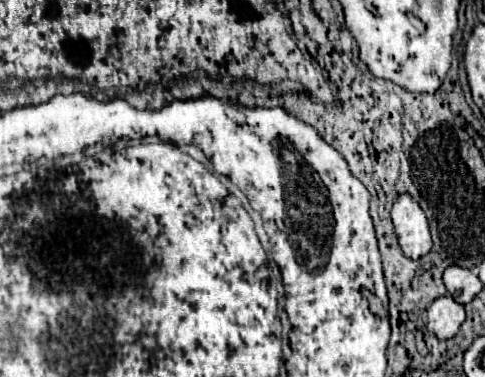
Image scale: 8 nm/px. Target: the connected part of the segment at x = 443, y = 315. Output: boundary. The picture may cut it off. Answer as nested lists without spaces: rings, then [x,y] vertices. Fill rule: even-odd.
[[[451,296],[437,298],[427,308],[427,330],[433,332],[439,340],[453,338],[463,322],[465,322],[465,308],[457,304]]]

